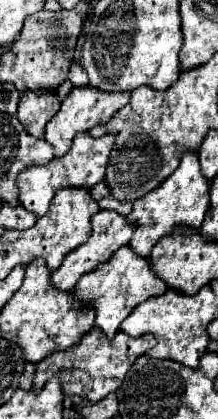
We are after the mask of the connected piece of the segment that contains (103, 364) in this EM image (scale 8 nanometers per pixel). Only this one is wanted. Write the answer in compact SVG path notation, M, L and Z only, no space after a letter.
M92 329L90 333L86 333L80 339L78 345L70 347L68 351L52 353L42 363L38 363L32 389L42 391L44 383L48 379L56 377L60 381L60 385L62 385L64 395L78 395L78 397L84 397L88 401L102 401L108 393L116 391L122 385L122 379L126 377L132 363L140 355L144 355L150 347L154 347L154 343L156 343L154 335L130 337L130 335L122 333L122 331L118 331L116 337L112 341L108 341L106 335L102 335L102 331Z

